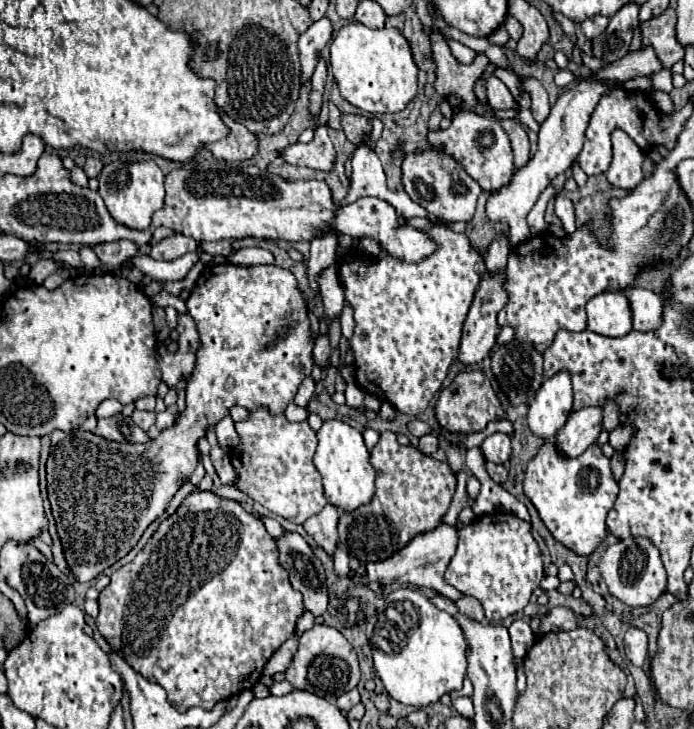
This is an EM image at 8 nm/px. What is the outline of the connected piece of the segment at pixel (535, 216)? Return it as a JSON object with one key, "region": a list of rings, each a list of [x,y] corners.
{"region":[[[549,185],[549,187],[541,193],[539,201],[535,203],[535,207],[529,211],[529,215],[527,215],[527,223],[529,223],[533,235],[537,235],[537,233],[541,233],[541,231],[547,229],[547,223],[545,223],[543,217],[545,217],[545,207],[547,207],[549,199],[553,199],[553,197],[555,197],[555,187]]]}

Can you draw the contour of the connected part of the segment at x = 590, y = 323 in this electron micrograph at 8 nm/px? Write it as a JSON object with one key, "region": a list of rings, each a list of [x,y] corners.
{"region":[[[605,291],[587,303],[587,329],[607,337],[623,337],[631,327],[631,305],[625,291]]]}

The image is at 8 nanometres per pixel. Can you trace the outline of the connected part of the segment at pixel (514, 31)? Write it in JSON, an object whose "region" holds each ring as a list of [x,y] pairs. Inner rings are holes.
{"region":[[[507,15],[507,19],[505,19],[505,23],[503,23],[503,27],[509,31],[509,35],[511,35],[511,39],[519,39],[521,35],[523,35],[523,27],[521,27],[521,23],[513,17],[513,15]]]}

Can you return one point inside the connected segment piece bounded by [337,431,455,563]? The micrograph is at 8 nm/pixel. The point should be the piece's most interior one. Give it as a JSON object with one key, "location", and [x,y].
{"location":[414,491]}

